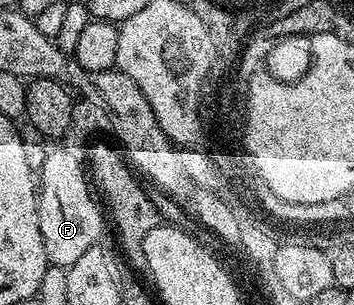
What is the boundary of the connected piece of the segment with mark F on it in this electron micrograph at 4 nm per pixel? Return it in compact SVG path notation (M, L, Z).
M48 150L47 156L43 158L41 182L37 187L39 224L48 264L69 268L77 261L77 257L81 257L81 253L85 253L85 249L96 246L102 240L99 238L103 235L105 215L97 199L95 204L90 186L92 184L84 160L82 163L71 151Z

